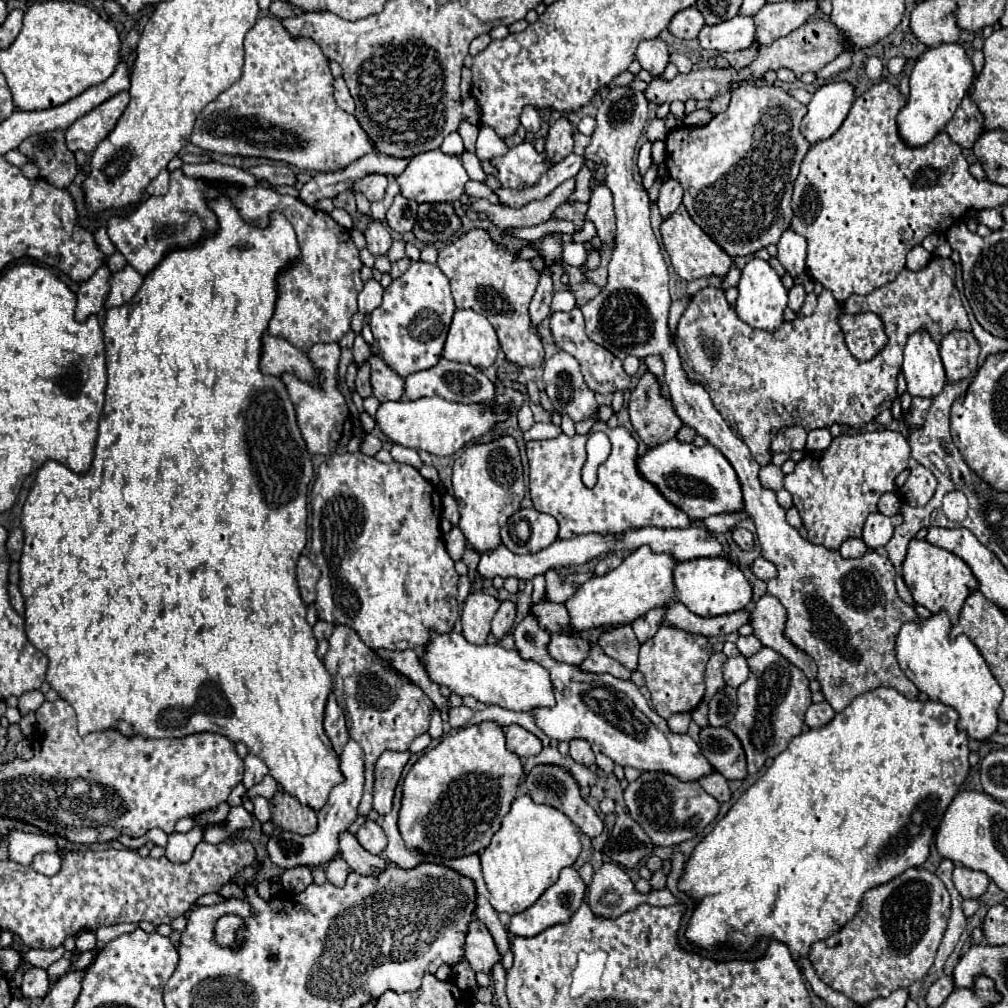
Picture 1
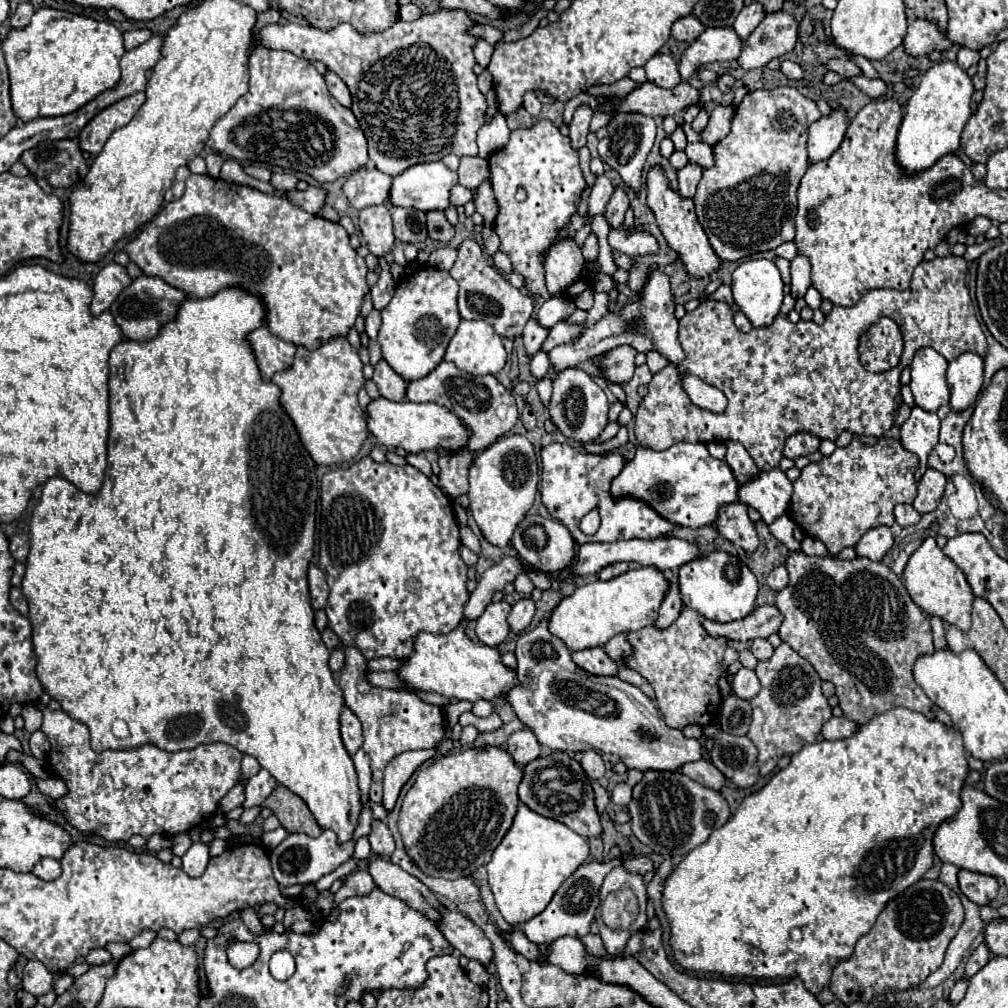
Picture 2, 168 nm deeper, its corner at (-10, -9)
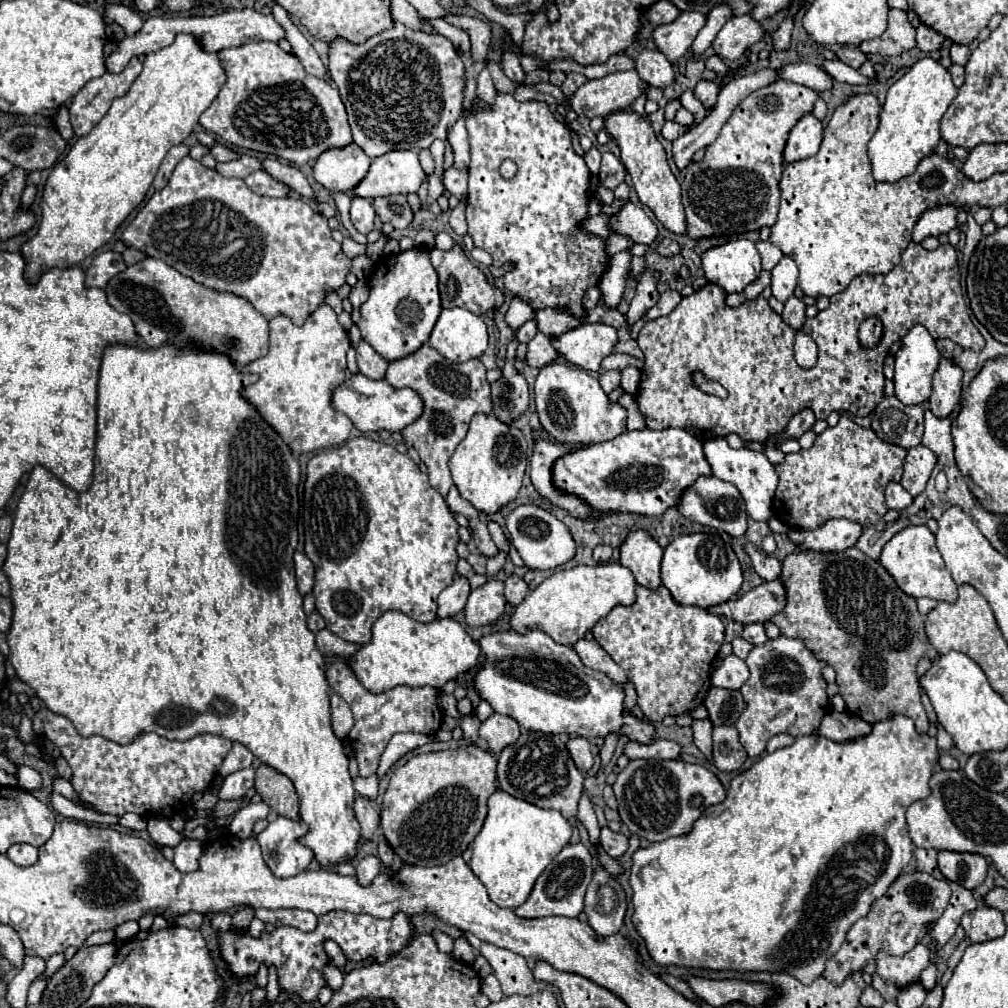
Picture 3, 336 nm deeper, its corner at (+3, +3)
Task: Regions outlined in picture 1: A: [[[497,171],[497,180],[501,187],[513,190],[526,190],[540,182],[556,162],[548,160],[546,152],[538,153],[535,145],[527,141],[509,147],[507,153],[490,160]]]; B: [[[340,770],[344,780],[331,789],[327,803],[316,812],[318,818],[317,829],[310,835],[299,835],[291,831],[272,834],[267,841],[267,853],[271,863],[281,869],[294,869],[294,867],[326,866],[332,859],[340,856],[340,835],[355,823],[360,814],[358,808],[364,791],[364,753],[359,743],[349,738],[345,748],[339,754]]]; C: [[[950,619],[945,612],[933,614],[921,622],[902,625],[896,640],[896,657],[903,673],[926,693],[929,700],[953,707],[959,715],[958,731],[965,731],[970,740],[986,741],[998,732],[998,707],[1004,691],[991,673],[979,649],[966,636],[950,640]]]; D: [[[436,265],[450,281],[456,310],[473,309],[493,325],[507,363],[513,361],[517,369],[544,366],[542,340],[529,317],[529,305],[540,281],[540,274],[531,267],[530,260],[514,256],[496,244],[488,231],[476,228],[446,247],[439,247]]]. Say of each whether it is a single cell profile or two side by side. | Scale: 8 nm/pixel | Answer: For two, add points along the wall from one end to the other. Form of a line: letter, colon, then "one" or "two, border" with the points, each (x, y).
A: one
B: one
C: one
D: one

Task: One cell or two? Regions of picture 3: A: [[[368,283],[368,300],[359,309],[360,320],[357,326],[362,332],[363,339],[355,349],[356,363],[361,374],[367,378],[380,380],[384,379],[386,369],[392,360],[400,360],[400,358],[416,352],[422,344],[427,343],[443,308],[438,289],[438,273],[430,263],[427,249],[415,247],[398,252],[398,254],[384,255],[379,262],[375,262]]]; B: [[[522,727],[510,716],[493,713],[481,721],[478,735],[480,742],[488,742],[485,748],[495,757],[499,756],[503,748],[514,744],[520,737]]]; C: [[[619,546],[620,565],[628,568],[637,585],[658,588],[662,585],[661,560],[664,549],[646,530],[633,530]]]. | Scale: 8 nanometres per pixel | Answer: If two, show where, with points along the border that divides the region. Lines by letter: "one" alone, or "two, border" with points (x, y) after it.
A: two, border (362, 339), (376, 352), (389, 362)
B: one
C: one

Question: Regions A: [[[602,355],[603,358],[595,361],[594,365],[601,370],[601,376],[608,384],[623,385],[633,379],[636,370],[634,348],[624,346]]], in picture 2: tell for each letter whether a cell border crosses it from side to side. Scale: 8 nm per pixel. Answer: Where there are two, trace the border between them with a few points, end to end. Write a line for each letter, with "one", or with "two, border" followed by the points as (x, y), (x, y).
A: one

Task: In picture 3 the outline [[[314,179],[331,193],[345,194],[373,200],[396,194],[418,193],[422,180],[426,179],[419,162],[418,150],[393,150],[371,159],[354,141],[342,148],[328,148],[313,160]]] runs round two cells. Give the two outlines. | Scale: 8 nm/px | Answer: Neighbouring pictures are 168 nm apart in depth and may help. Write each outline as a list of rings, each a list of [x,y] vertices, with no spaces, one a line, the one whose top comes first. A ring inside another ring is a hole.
[[[354,141],[342,148],[328,148],[313,160],[314,179],[331,193],[351,195],[370,168],[372,159]]]
[[[393,150],[372,159],[366,176],[354,187],[351,195],[373,200],[418,193],[426,175],[419,162],[418,150]]]

